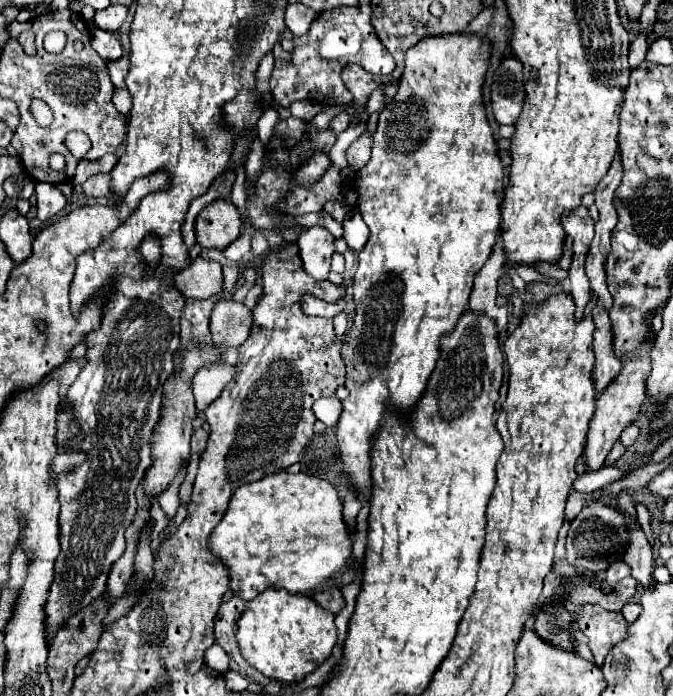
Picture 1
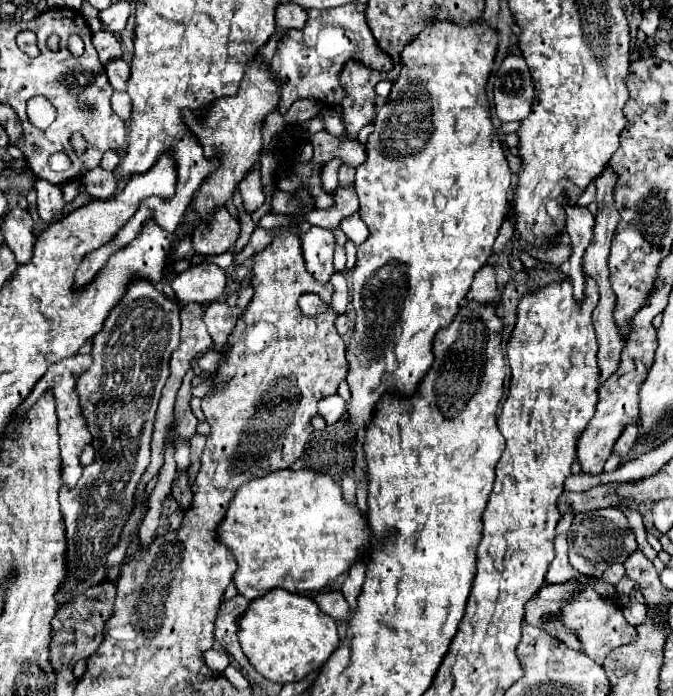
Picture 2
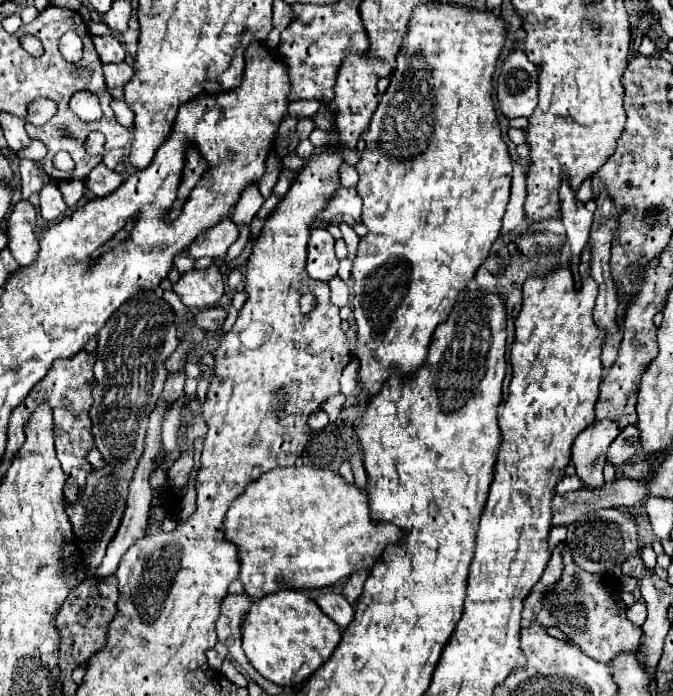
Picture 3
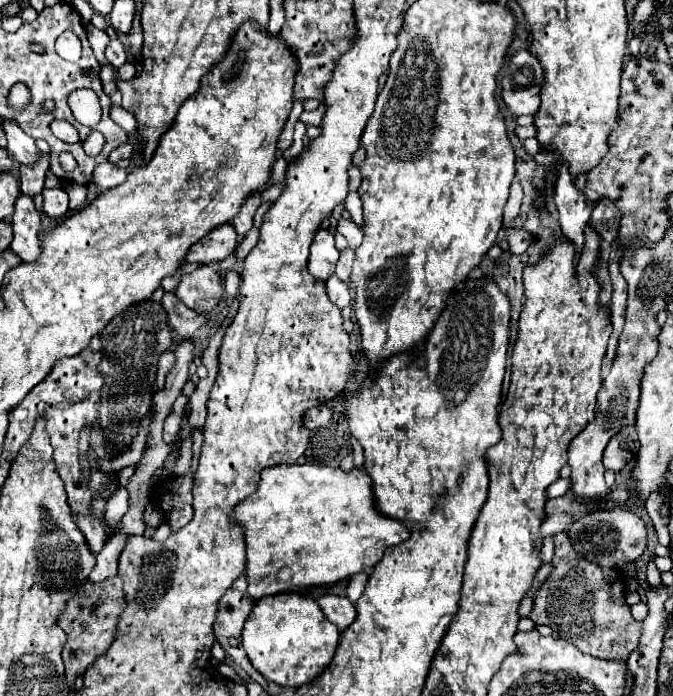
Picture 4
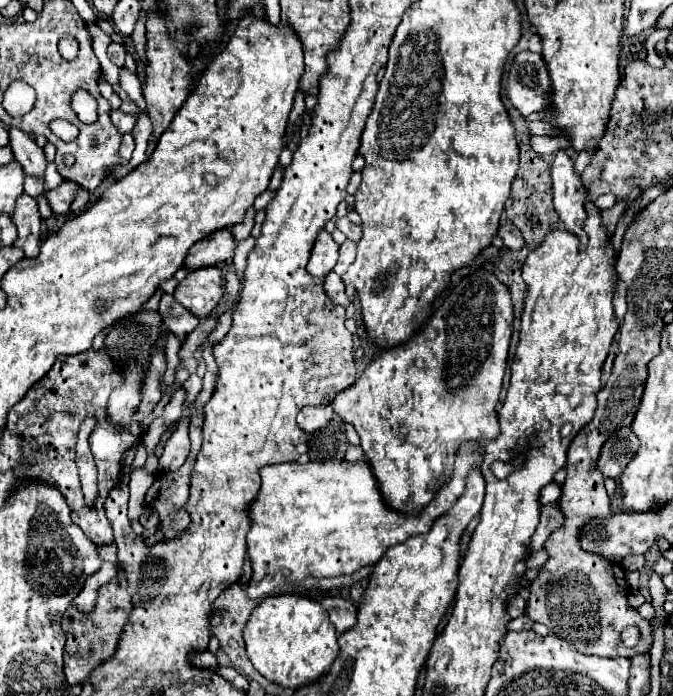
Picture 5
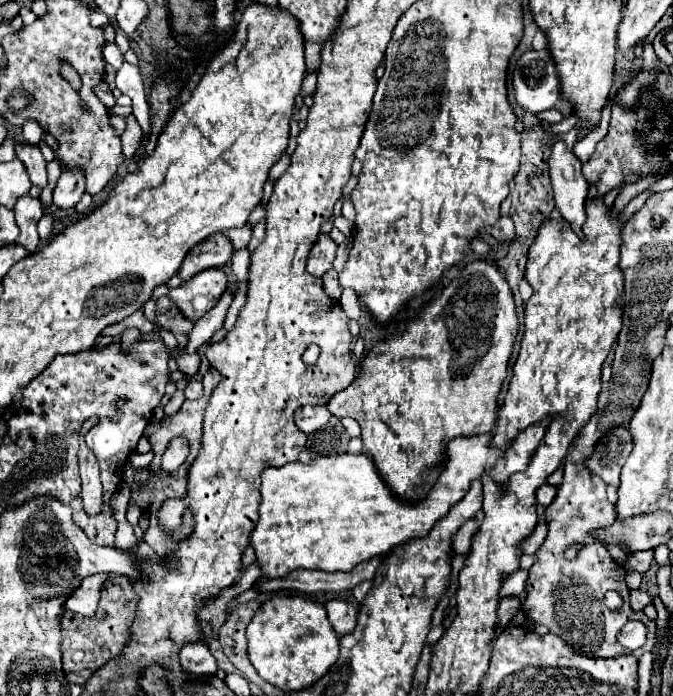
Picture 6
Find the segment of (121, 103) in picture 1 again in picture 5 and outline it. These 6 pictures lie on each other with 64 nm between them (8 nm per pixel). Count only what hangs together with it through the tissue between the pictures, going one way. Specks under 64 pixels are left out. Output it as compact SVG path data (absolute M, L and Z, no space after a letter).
M112 110L110 116L112 116L112 124L116 124L116 128L118 128L122 134L132 132L132 128L136 126L136 116L124 114L122 110Z

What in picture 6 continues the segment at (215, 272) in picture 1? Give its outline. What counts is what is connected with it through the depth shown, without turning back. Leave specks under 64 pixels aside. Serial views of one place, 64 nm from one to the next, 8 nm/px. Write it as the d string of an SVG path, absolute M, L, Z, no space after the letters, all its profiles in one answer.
M208 268L200 274L192 276L188 282L182 282L178 288L170 290L170 298L178 304L178 308L192 322L198 322L208 310L212 310L224 290L228 288L228 280L222 268Z

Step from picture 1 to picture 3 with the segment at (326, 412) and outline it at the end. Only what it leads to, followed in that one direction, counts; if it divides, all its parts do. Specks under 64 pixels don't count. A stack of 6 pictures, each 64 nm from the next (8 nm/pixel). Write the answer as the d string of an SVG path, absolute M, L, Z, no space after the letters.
M336 394L336 396L330 396L326 402L322 402L320 404L320 408L328 414L328 418L330 418L330 422L334 422L336 418L338 418L338 414L340 414L340 410L342 410L342 404L344 404L344 396L342 394Z

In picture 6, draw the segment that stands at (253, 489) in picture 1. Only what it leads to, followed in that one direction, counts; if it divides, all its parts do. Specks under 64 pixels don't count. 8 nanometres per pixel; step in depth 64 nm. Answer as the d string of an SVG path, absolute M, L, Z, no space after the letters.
M532 424L532 428L524 430L506 452L496 450L494 454L488 448L492 434L452 440L438 482L428 498L416 506L392 496L384 480L378 476L374 462L366 454L342 454L316 458L310 464L288 462L280 468L266 468L260 486L260 518L250 534L250 546L254 548L256 562L262 570L262 576L256 582L262 578L286 578L294 570L320 570L330 574L350 572L360 562L382 556L412 538L426 536L432 526L464 498L472 480L490 472L498 458L504 458L504 470L494 474L496 482L506 482L510 474L522 472L542 436L544 424Z

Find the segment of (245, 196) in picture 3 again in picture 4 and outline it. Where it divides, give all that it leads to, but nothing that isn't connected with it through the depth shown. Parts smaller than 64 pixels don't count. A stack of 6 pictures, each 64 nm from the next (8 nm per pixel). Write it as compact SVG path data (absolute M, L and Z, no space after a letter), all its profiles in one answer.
M258 192L250 194L250 196L246 198L246 202L242 204L240 212L236 214L236 218L232 220L232 226L236 228L236 232L238 232L238 236L240 236L240 238L242 238L242 236L246 236L246 232L252 228L252 218L254 218L254 212L258 210L258 206L260 206L260 204L262 204L260 194L258 194Z

